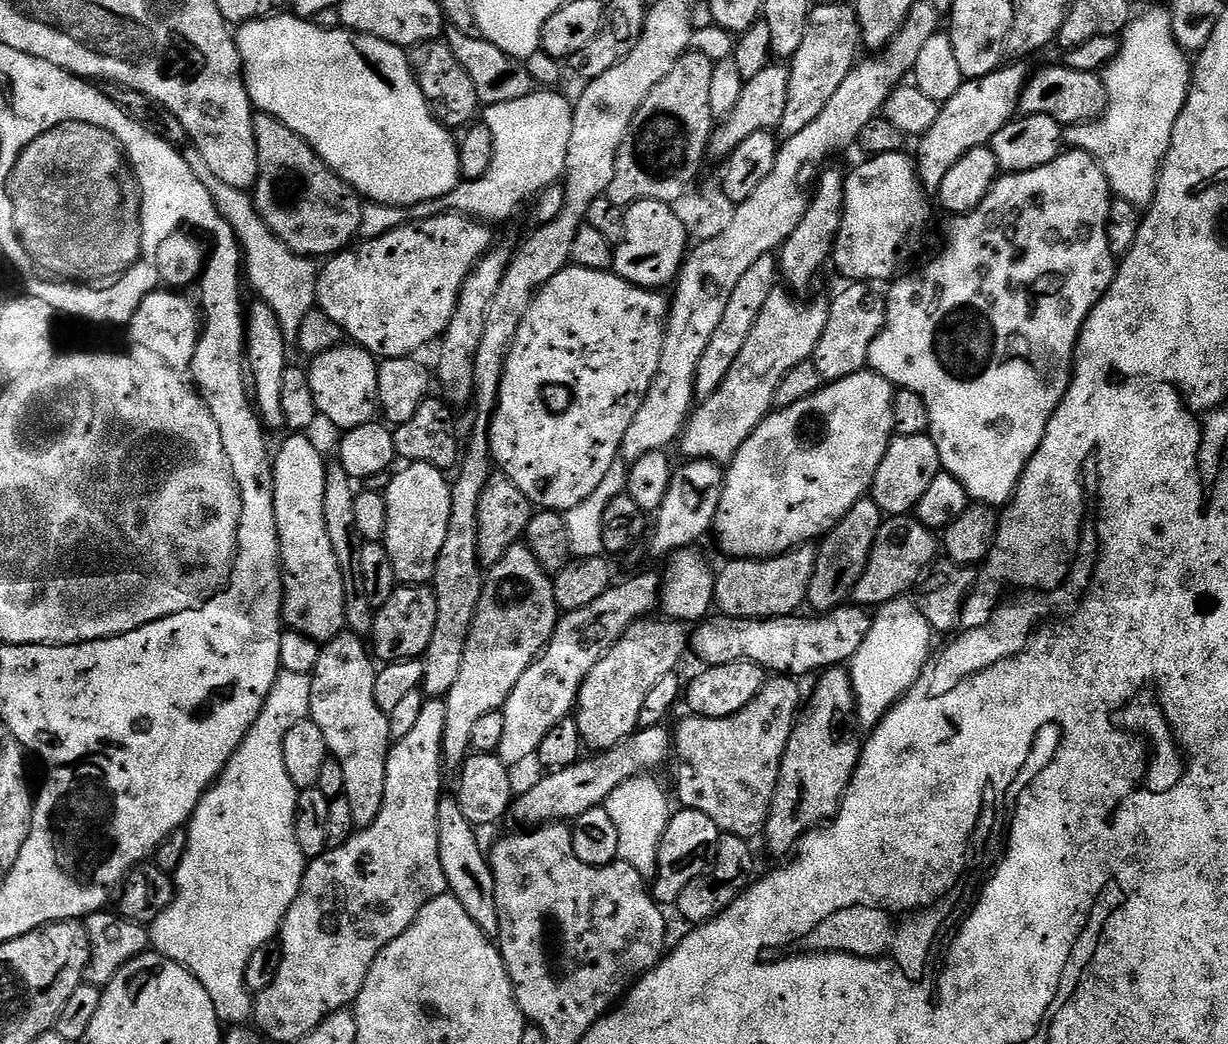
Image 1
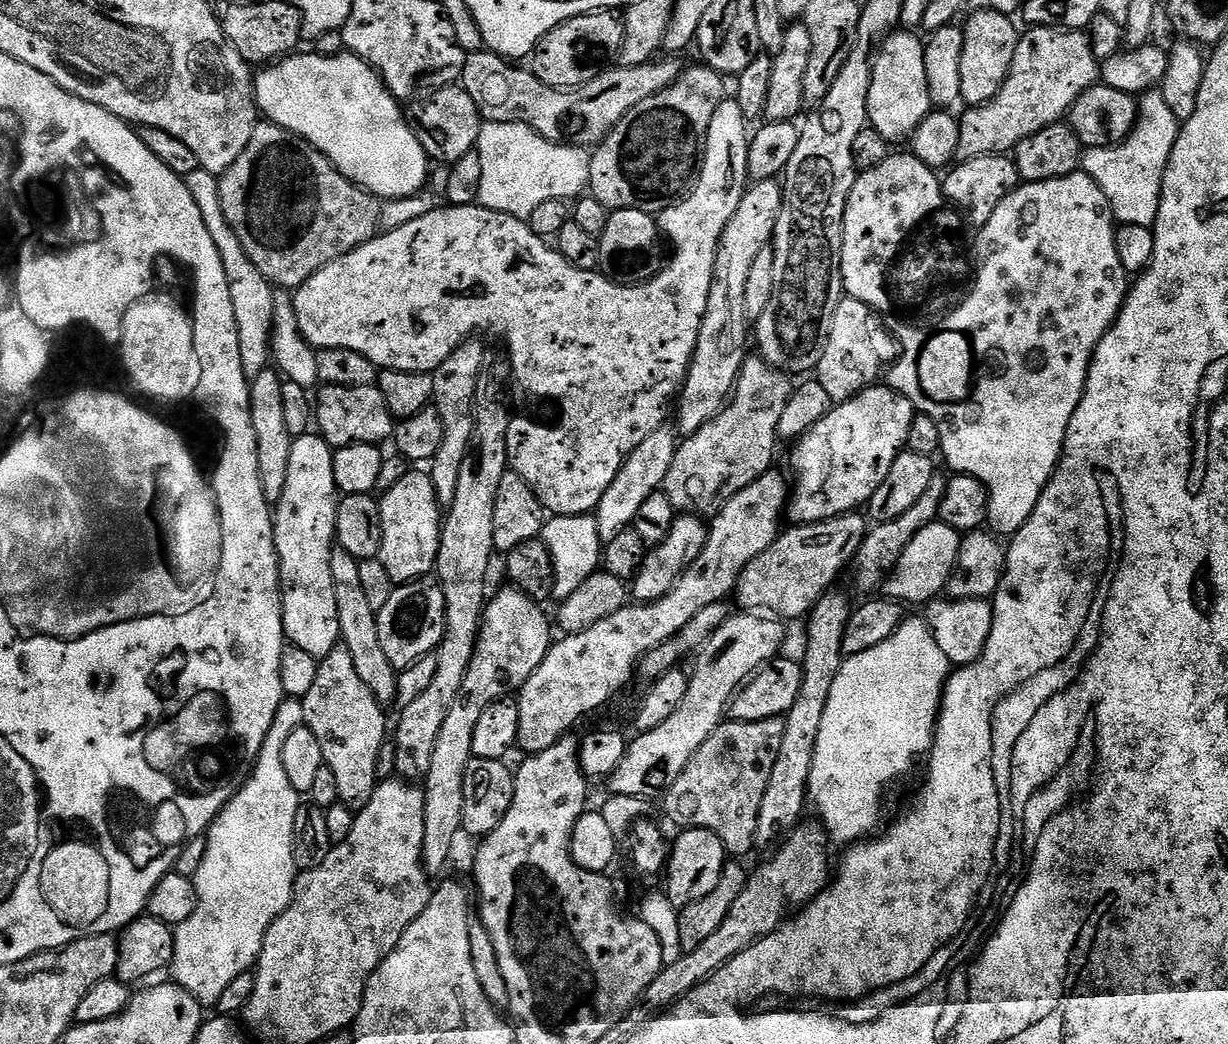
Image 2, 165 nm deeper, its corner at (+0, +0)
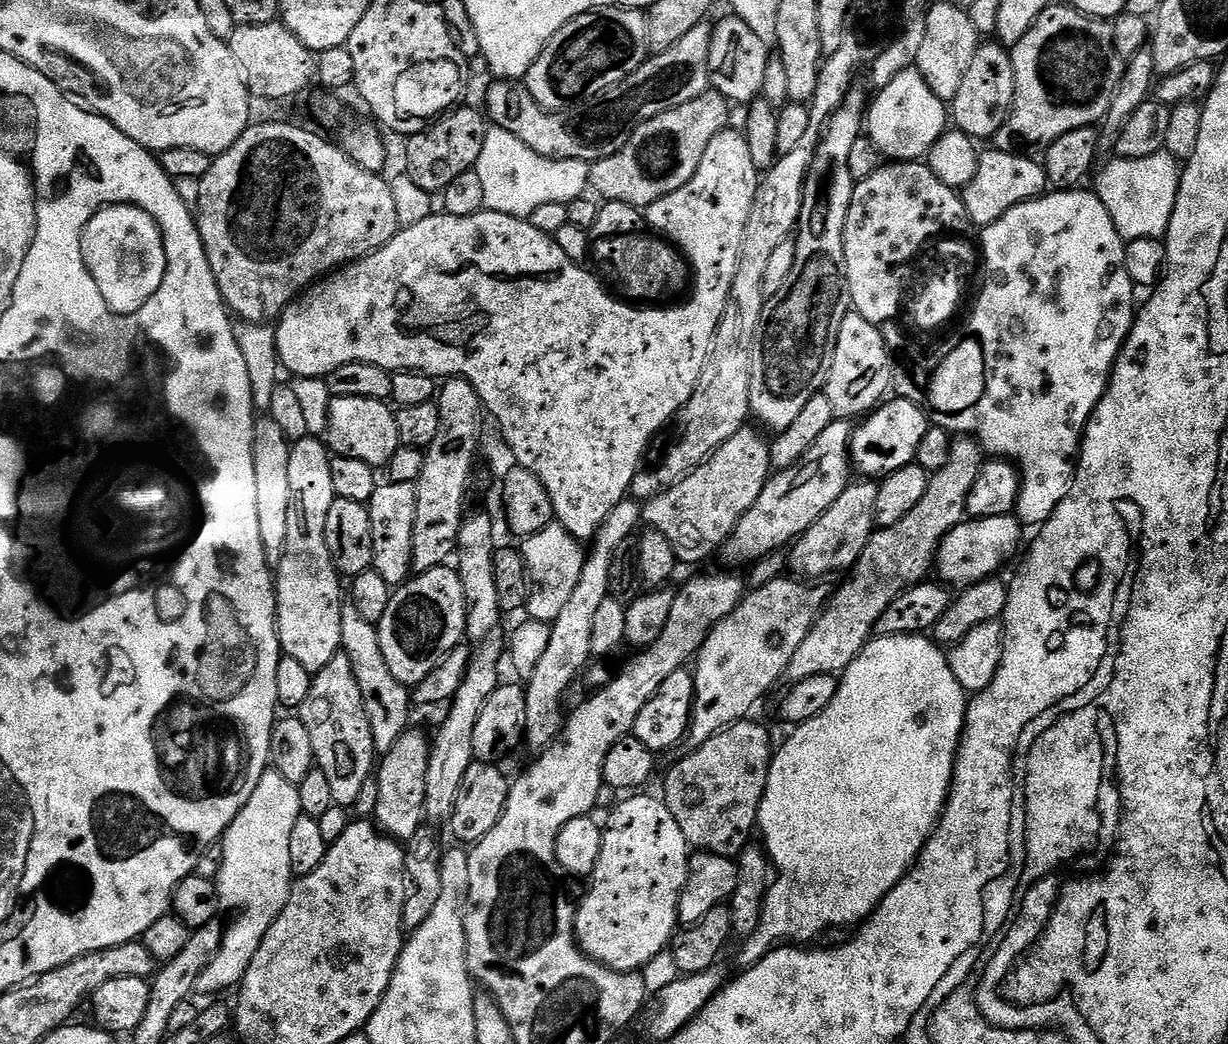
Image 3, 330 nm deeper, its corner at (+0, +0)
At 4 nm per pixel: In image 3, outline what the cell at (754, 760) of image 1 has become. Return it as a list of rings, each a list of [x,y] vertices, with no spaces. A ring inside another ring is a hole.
[[[745,718],[739,720],[737,724],[730,725],[729,728],[723,728],[722,731],[714,733],[709,740],[702,742],[702,746],[692,748],[691,751],[689,751],[689,756],[682,757],[681,760],[669,770],[668,777],[664,780],[664,793],[662,793],[664,804],[670,810],[670,814],[674,814],[674,822],[678,822],[678,830],[682,830],[686,842],[693,849],[735,858],[739,856],[742,849],[749,847],[751,840],[748,839],[754,836],[754,829],[757,827],[756,819],[760,813],[760,803],[766,790],[766,778],[768,777],[768,771],[772,765],[772,757],[774,755],[774,743],[772,744],[771,734],[768,733],[762,725],[755,724],[754,721],[755,719]]]

